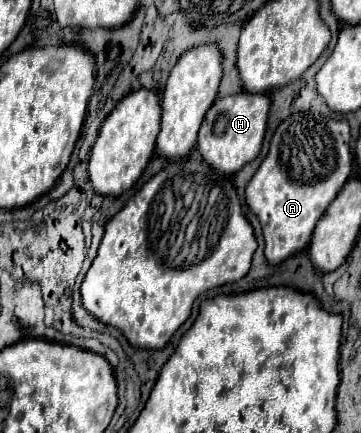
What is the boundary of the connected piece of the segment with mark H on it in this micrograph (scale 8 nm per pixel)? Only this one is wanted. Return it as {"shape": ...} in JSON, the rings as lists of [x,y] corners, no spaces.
{"shape":[[[239,92],[233,96],[217,98],[213,106],[209,108],[203,126],[199,130],[197,148],[203,156],[203,160],[221,174],[235,174],[239,172],[247,162],[251,162],[259,150],[265,136],[267,126],[267,112],[269,112],[269,96],[267,94],[247,94]]]}

